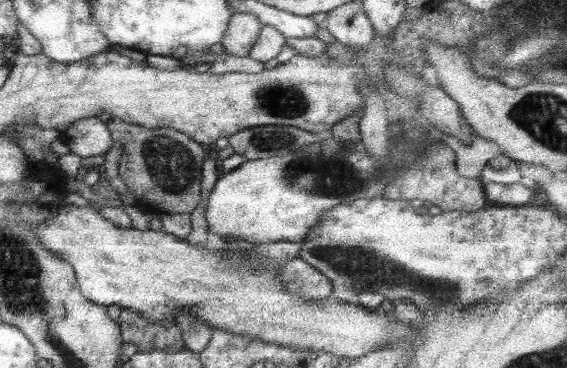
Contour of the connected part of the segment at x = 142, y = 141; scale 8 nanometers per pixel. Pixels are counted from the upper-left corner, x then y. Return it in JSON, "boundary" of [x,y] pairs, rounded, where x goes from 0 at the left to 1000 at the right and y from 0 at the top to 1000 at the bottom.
{"boundary":[[[201,323],[189,332],[199,389],[213,394],[210,484],[238,530],[238,560],[256,584],[340,579],[354,538],[356,451],[363,435],[358,397],[326,361],[302,348],[259,351]]]}

